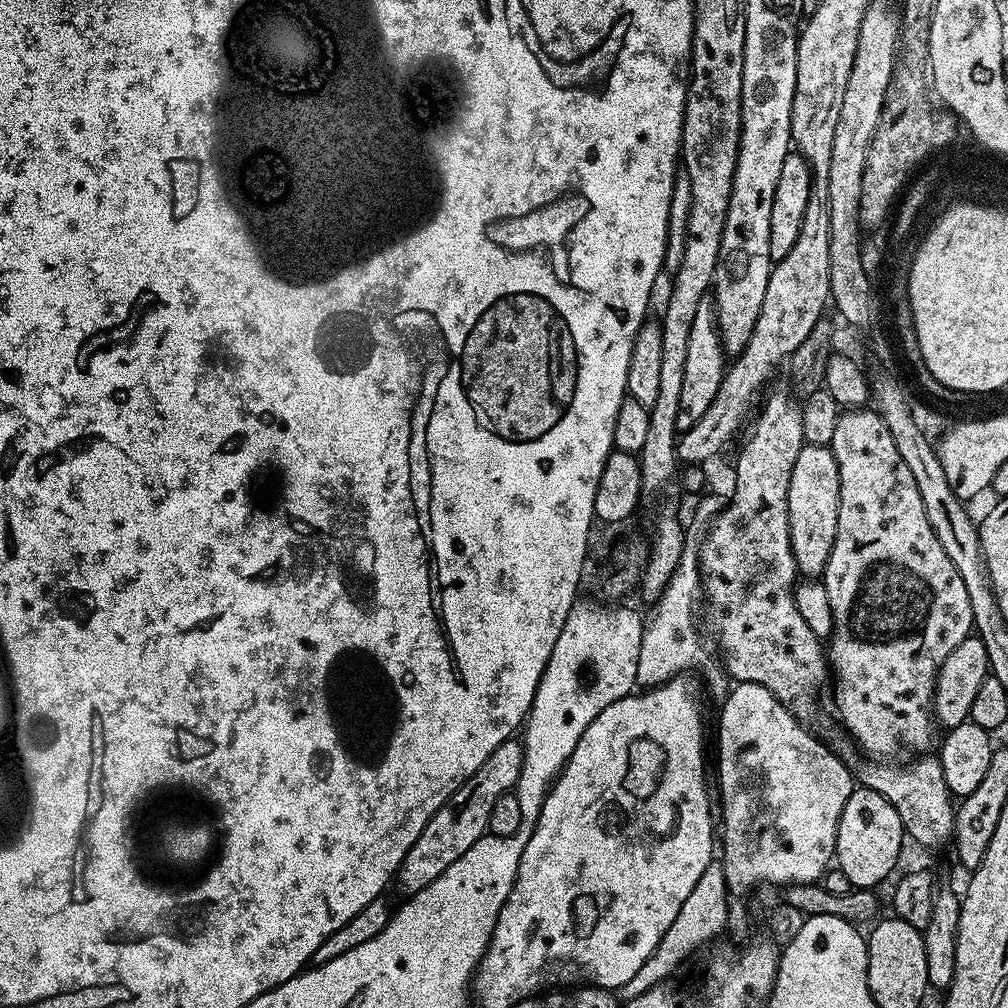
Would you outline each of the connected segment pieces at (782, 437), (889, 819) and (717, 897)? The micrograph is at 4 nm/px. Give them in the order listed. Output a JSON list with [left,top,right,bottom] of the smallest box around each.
[[699,390,854,760],[835,786,906,889],[618,858,730,1001]]

